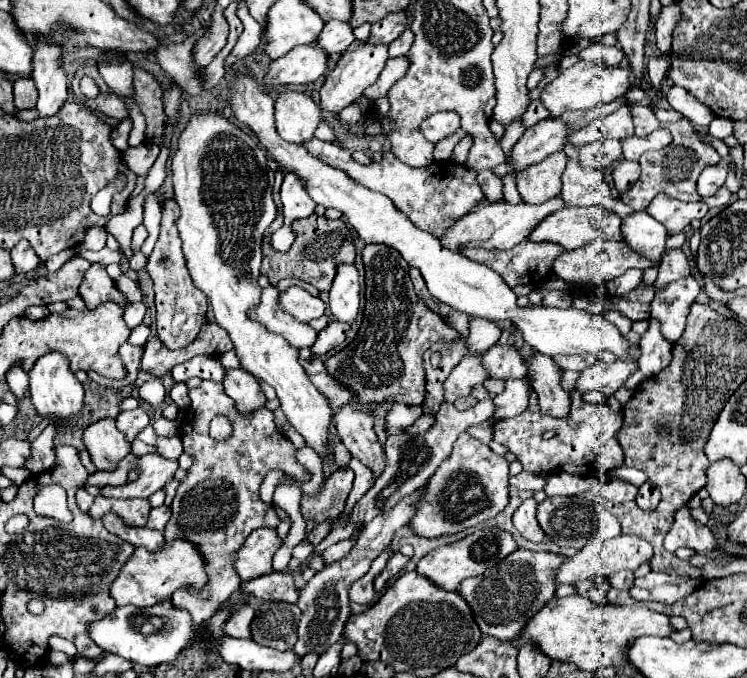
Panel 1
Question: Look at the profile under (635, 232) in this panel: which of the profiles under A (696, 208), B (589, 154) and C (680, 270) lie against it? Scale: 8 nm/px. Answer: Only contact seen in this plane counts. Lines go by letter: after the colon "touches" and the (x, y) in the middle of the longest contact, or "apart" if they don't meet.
A: touches (658, 221)
B: apart
C: touches (659, 265)

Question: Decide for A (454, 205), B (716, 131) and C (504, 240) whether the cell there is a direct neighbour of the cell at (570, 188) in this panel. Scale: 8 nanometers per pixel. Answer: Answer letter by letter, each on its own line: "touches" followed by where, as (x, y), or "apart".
A: apart
B: apart
C: touches (562, 199)

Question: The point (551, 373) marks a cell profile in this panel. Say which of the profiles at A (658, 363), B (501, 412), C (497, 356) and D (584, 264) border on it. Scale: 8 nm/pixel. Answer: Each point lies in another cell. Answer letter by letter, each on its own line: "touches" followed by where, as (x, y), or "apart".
A: apart
B: touches (531, 381)
C: touches (528, 367)
D: apart

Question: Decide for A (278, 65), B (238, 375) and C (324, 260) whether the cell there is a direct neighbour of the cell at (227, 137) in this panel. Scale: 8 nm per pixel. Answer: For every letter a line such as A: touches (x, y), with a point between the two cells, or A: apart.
A: apart
B: touches (250, 373)
C: touches (261, 246)

